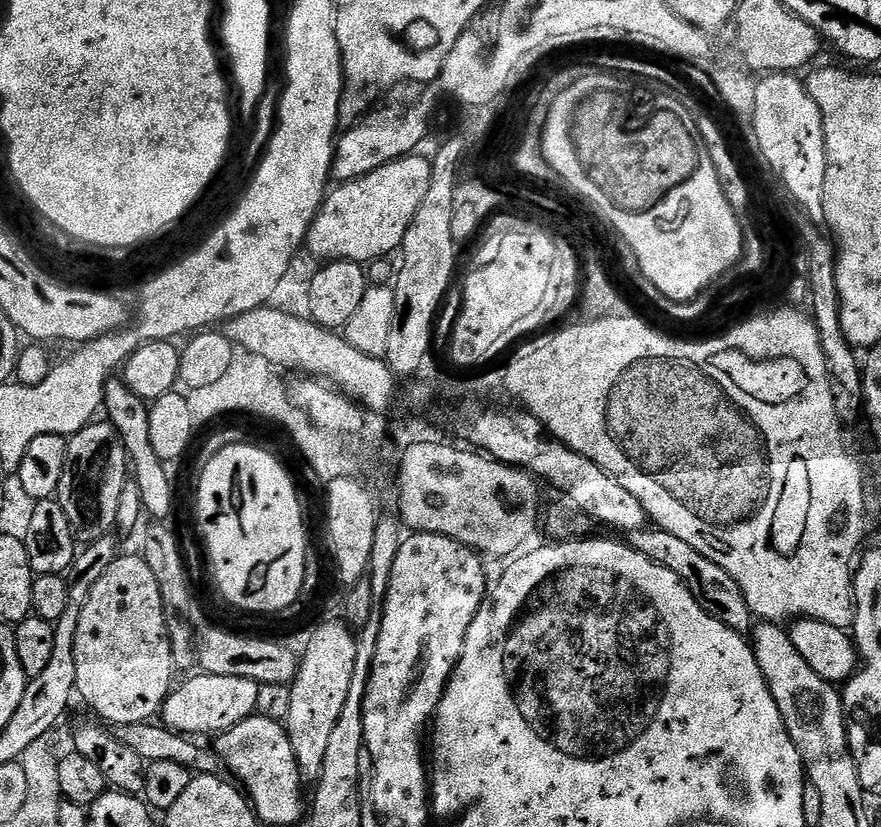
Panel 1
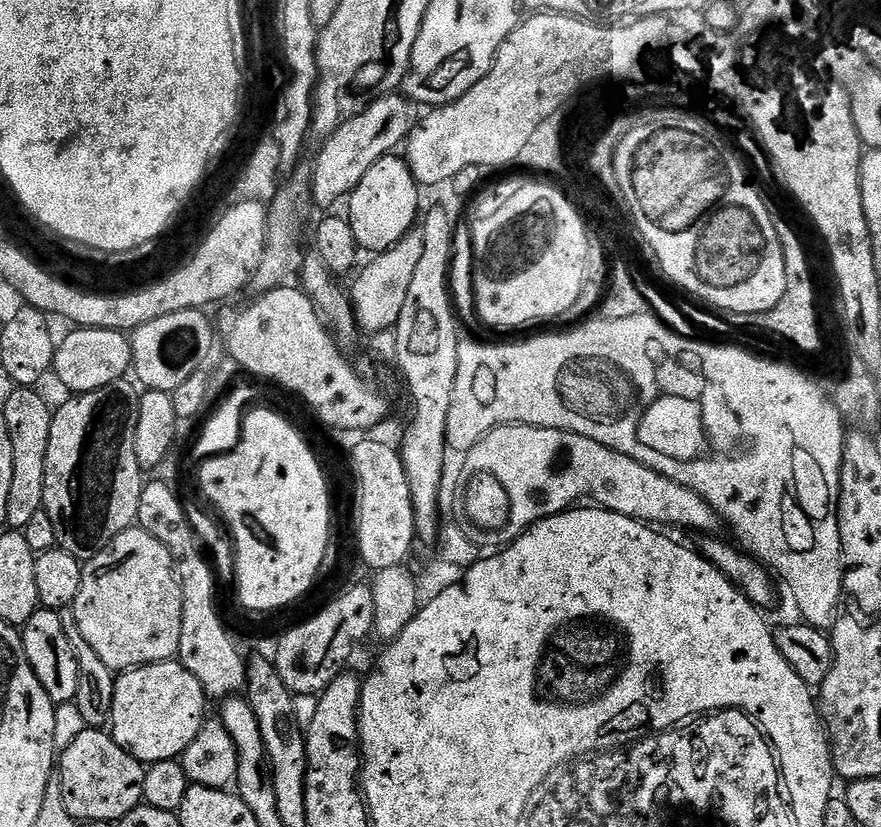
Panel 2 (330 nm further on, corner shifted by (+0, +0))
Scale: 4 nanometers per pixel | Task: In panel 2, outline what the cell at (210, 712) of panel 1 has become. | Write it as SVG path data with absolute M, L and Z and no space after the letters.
M179 659L163 660L157 664L147 664L141 668L132 668L129 672L119 673L112 685L112 719L110 734L118 746L122 746L134 759L147 766L183 757L185 750L198 738L204 729L206 715L204 711L210 705L209 697L204 694L202 682L180 665Z

